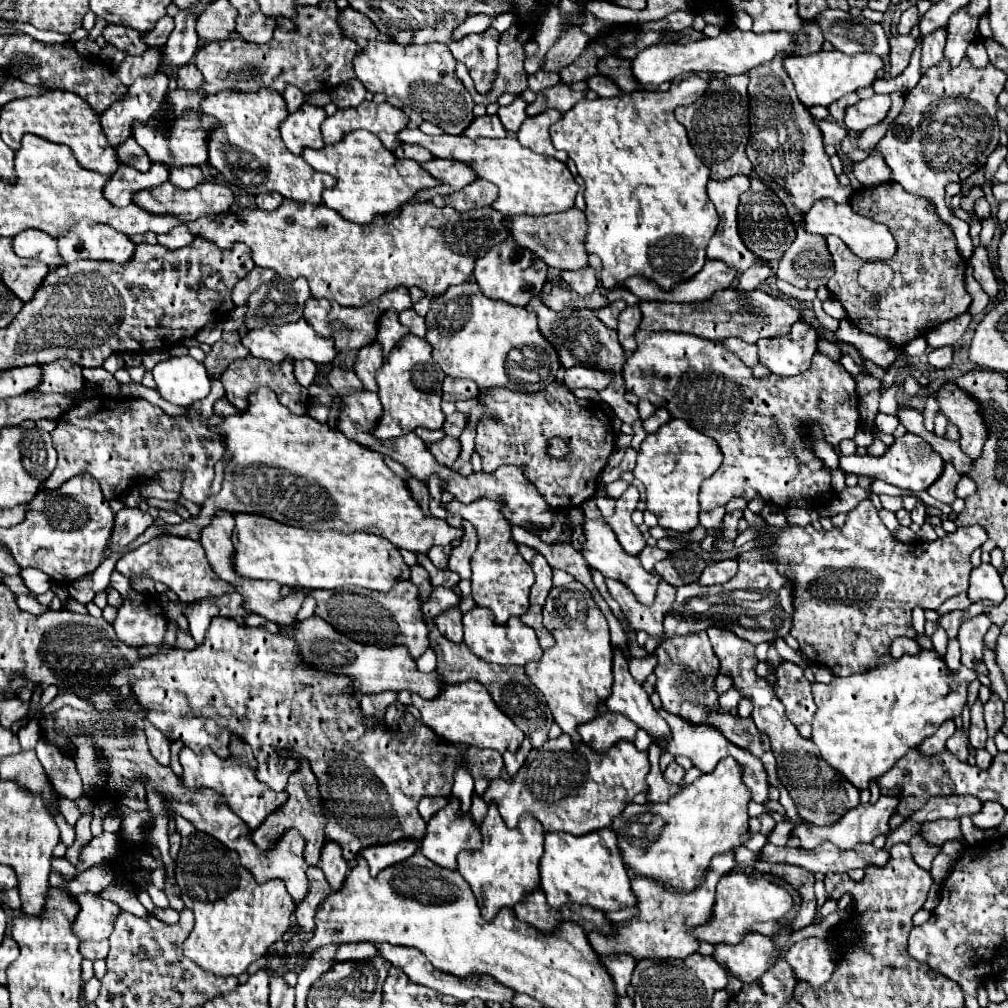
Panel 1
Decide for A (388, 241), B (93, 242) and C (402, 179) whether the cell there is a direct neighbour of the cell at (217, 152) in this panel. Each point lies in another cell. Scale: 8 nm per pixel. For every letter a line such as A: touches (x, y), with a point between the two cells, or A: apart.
A: touches (302, 203)
B: apart
C: touches (321, 172)

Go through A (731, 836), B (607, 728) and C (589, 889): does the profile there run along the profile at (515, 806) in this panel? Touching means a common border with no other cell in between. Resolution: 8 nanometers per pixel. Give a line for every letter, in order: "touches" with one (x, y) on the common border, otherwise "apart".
A: touches (620, 814)
B: touches (609, 747)
C: touches (580, 834)

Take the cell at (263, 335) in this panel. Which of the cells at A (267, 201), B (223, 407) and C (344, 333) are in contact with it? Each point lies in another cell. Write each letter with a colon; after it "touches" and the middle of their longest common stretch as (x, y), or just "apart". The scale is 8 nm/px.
A: apart
B: apart
C: touches (321, 335)

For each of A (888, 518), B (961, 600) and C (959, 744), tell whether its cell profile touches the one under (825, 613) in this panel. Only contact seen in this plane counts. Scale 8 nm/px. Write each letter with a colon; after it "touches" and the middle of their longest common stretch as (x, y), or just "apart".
A: touches (883, 523)
B: touches (949, 598)
C: apart

